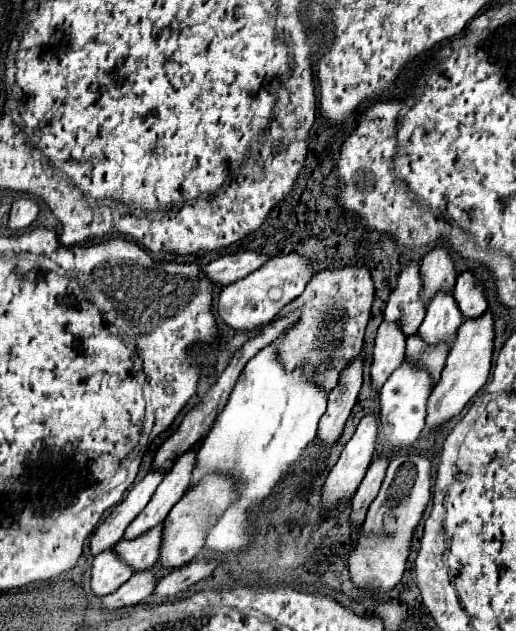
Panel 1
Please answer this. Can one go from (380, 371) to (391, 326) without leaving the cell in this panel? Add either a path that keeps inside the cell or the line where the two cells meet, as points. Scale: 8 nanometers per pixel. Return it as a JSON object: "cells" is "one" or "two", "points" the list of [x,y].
{"cells":"one","points":[[390,349]]}

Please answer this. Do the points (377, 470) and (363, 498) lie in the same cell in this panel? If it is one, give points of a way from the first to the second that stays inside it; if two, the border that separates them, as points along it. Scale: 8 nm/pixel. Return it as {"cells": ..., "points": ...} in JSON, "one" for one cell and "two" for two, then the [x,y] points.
{"cells":"one","points":[[368,484]]}

